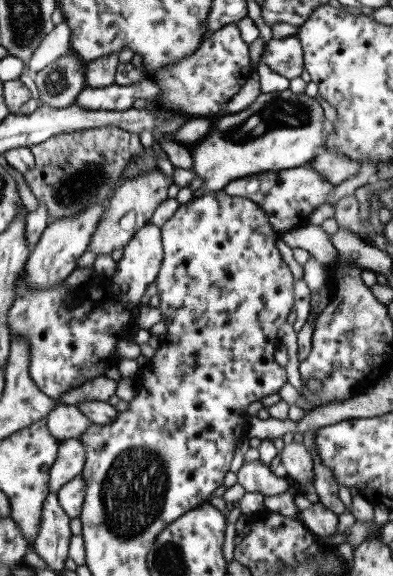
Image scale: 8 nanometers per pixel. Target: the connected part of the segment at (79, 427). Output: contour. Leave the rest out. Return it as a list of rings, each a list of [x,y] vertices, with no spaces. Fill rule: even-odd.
[[[57,404],[45,418],[49,435],[57,440],[78,438],[92,424],[75,405]]]

